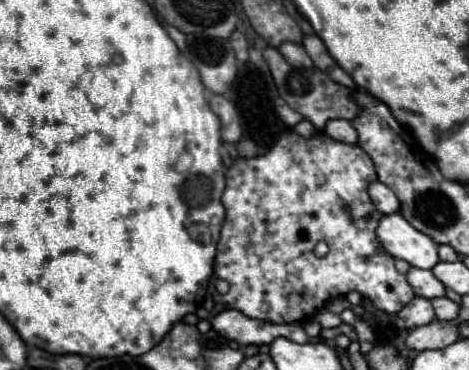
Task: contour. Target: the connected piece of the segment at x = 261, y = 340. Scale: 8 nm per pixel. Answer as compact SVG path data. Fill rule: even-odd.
M225 309L211 321L213 329L223 337L237 341L239 345L269 345L277 337L285 337L295 343L307 343L309 337L299 323L269 323L243 315L237 309Z

